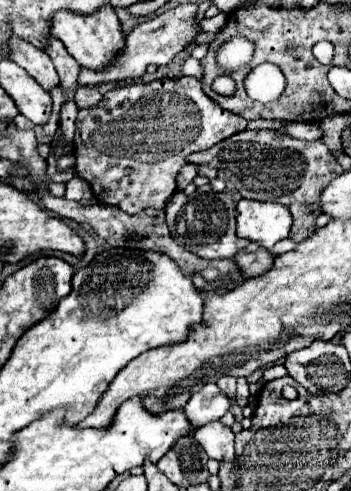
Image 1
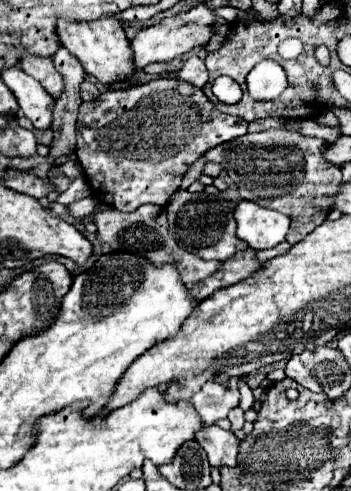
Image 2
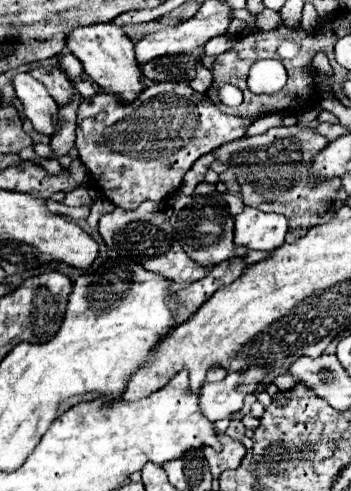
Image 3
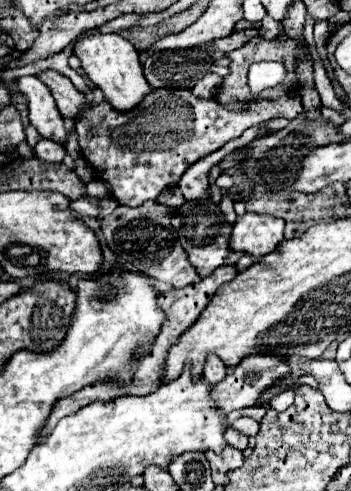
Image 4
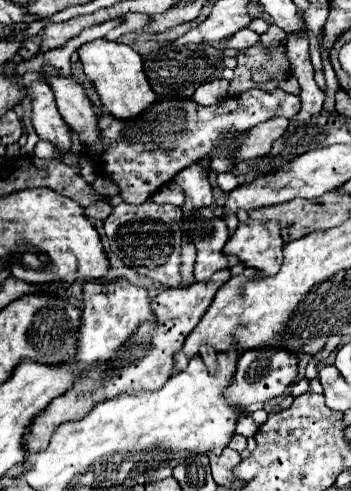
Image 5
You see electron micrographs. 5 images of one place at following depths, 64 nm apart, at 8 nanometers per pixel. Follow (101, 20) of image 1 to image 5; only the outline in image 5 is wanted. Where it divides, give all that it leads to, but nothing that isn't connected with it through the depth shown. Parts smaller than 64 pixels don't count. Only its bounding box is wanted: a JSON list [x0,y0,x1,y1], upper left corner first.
[78,38,156,118]

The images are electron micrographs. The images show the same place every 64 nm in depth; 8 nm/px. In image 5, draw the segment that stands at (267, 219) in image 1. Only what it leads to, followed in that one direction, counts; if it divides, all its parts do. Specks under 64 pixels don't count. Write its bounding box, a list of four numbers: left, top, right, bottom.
[224,220,282,274]

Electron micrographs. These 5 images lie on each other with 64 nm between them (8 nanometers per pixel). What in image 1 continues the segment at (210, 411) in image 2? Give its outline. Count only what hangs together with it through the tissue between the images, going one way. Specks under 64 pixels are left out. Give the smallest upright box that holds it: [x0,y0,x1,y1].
[182,384,228,430]

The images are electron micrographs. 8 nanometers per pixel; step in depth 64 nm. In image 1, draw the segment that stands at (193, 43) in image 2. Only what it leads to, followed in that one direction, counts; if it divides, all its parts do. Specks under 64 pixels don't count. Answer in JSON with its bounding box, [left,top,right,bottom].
[76,4,198,88]

